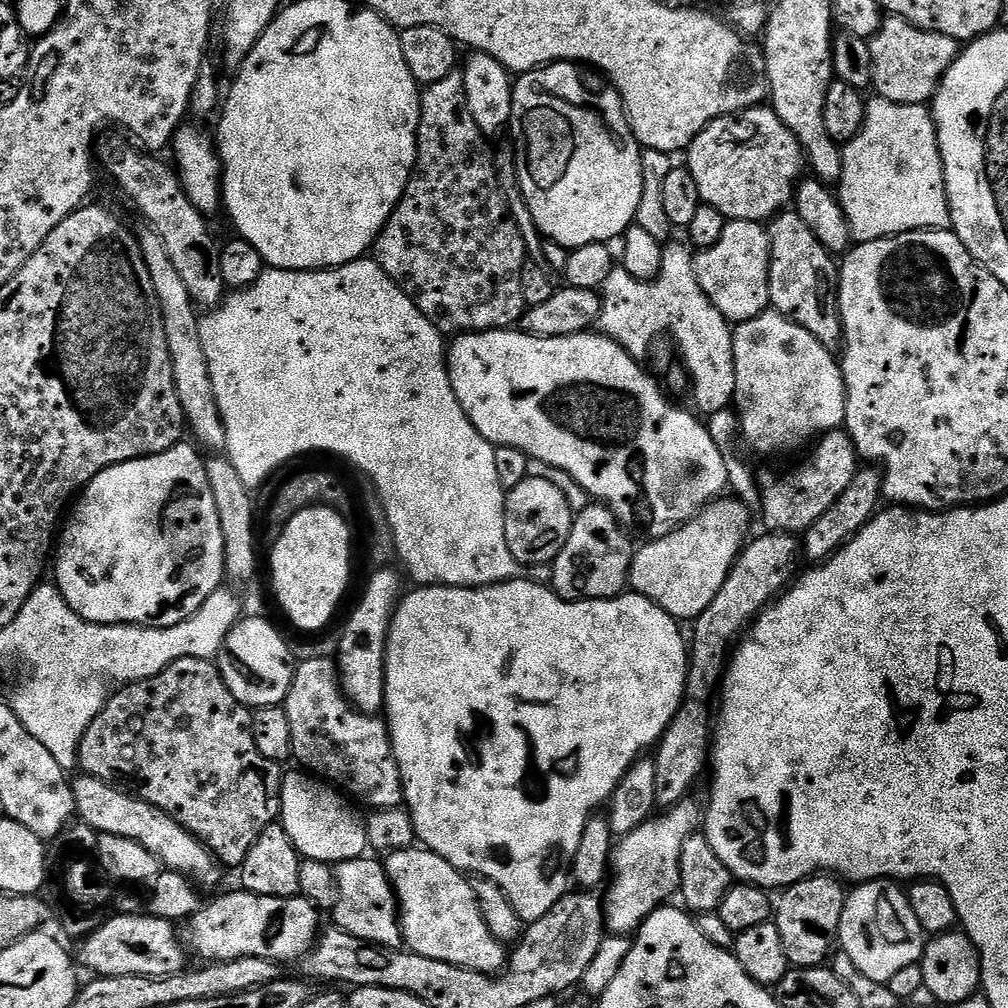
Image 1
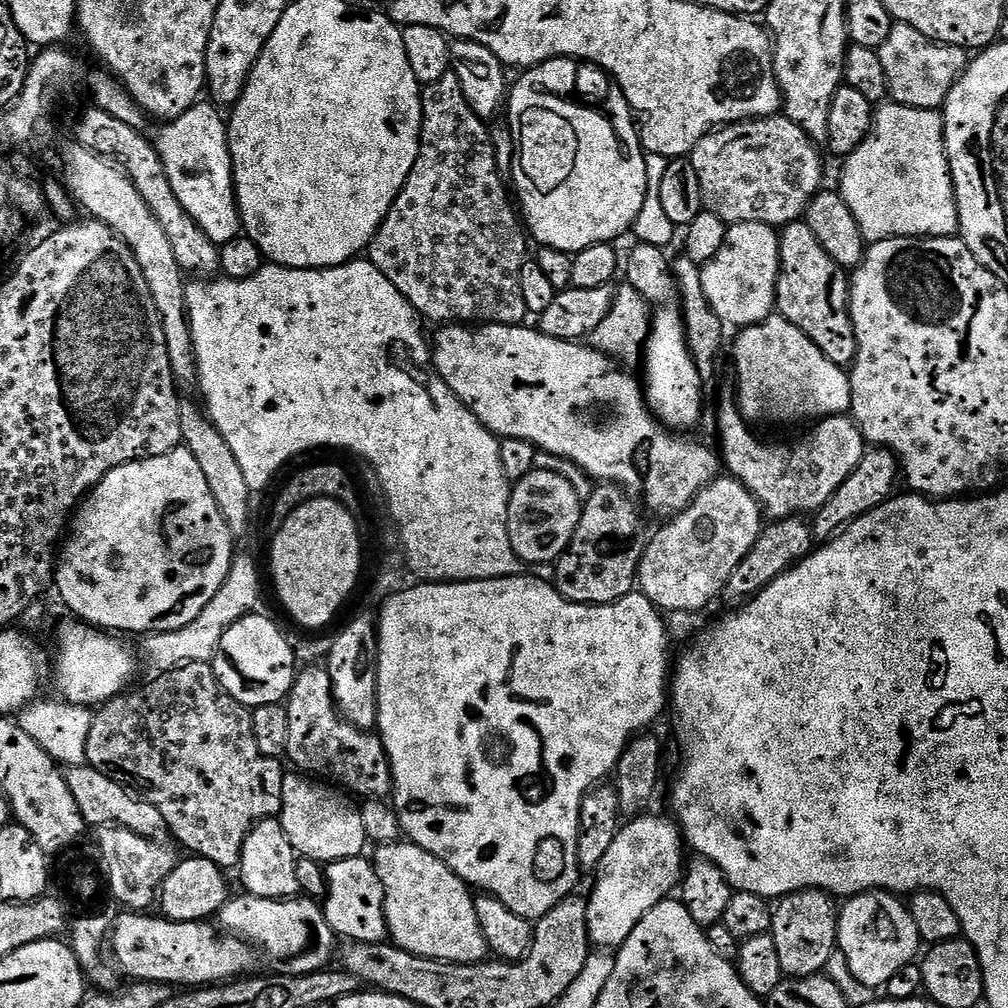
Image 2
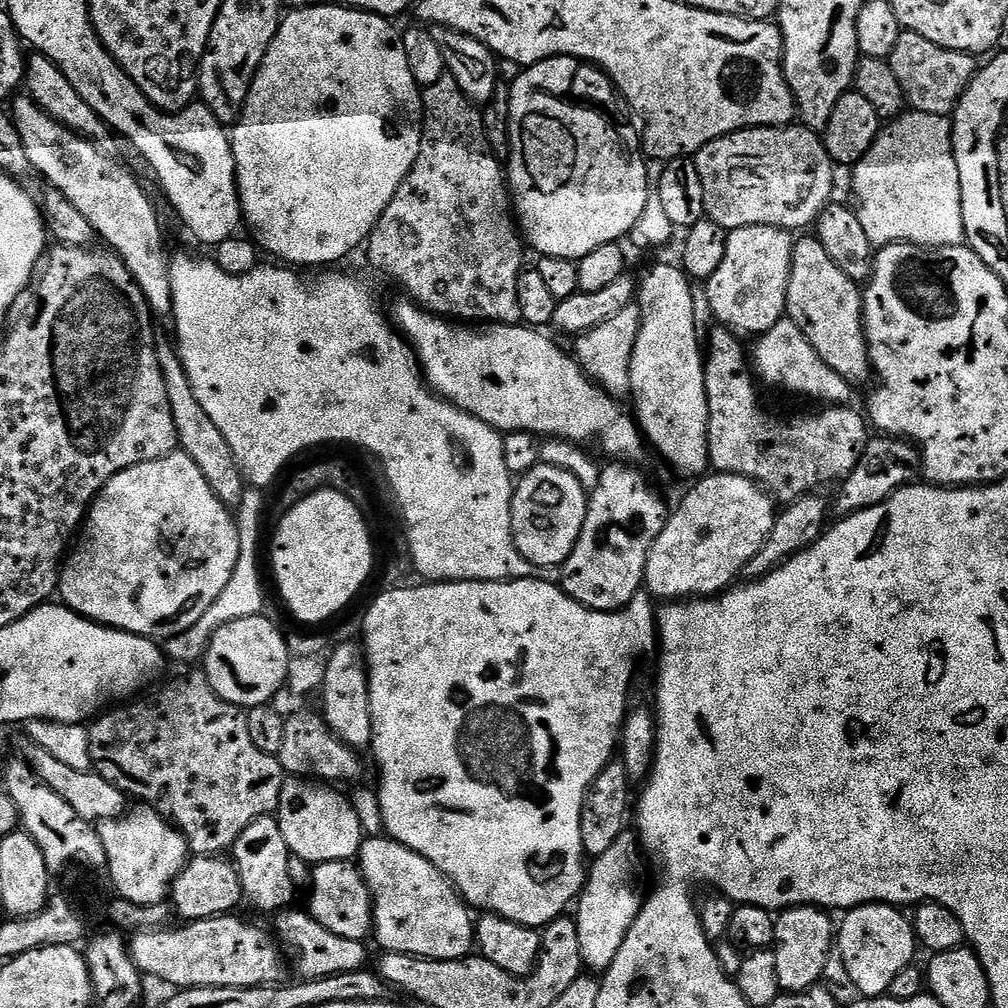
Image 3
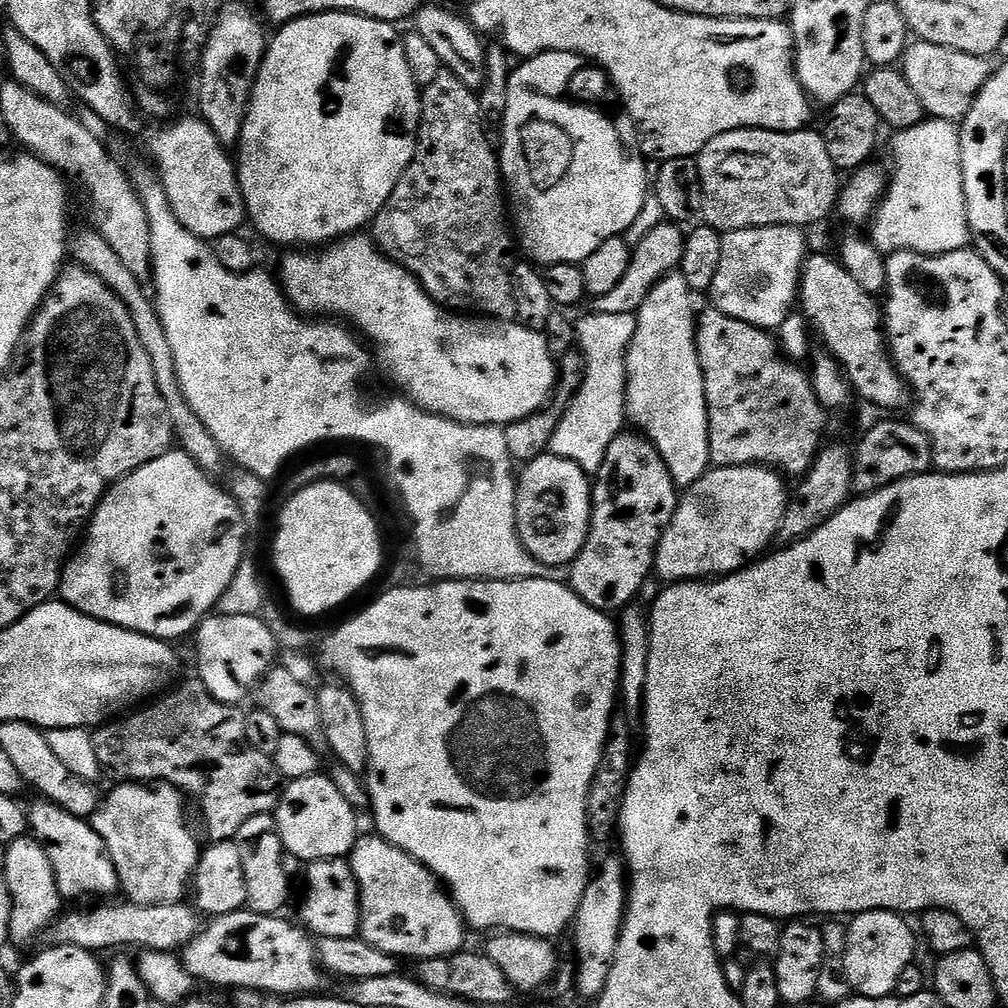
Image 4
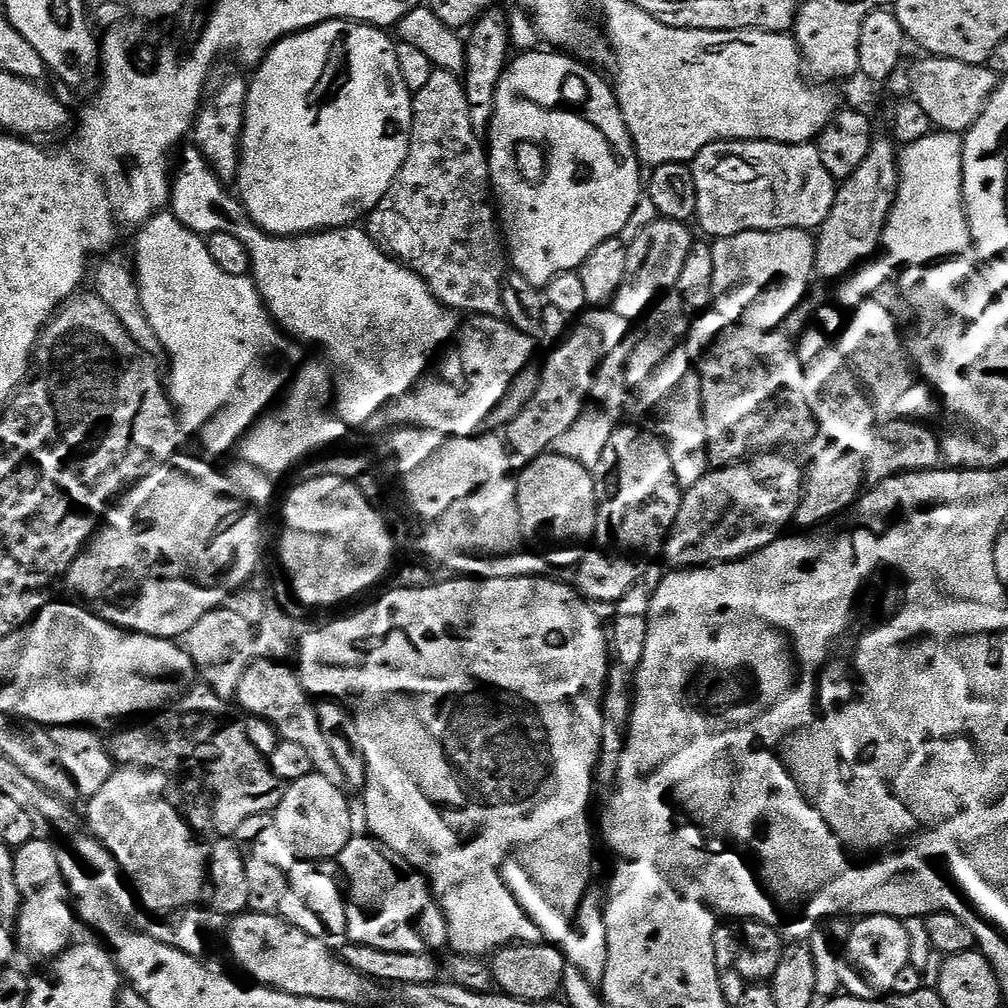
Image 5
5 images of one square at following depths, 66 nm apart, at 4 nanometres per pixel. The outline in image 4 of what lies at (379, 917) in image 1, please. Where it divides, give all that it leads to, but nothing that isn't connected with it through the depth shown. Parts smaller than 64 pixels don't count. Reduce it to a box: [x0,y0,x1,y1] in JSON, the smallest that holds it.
[300,858,360,939]

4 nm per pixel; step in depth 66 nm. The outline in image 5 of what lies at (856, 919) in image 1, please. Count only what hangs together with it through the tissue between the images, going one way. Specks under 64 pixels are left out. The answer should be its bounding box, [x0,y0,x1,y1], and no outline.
[840,916,913,1000]

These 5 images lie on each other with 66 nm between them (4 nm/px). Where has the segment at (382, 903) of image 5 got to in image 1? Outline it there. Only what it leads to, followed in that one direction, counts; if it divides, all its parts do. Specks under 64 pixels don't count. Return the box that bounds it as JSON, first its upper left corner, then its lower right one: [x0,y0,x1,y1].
[383,846,505,974]

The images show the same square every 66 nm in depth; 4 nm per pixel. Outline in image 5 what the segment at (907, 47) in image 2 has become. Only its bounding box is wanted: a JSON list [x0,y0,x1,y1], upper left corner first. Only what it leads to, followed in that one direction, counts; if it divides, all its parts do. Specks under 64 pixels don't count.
[914,50,997,129]

